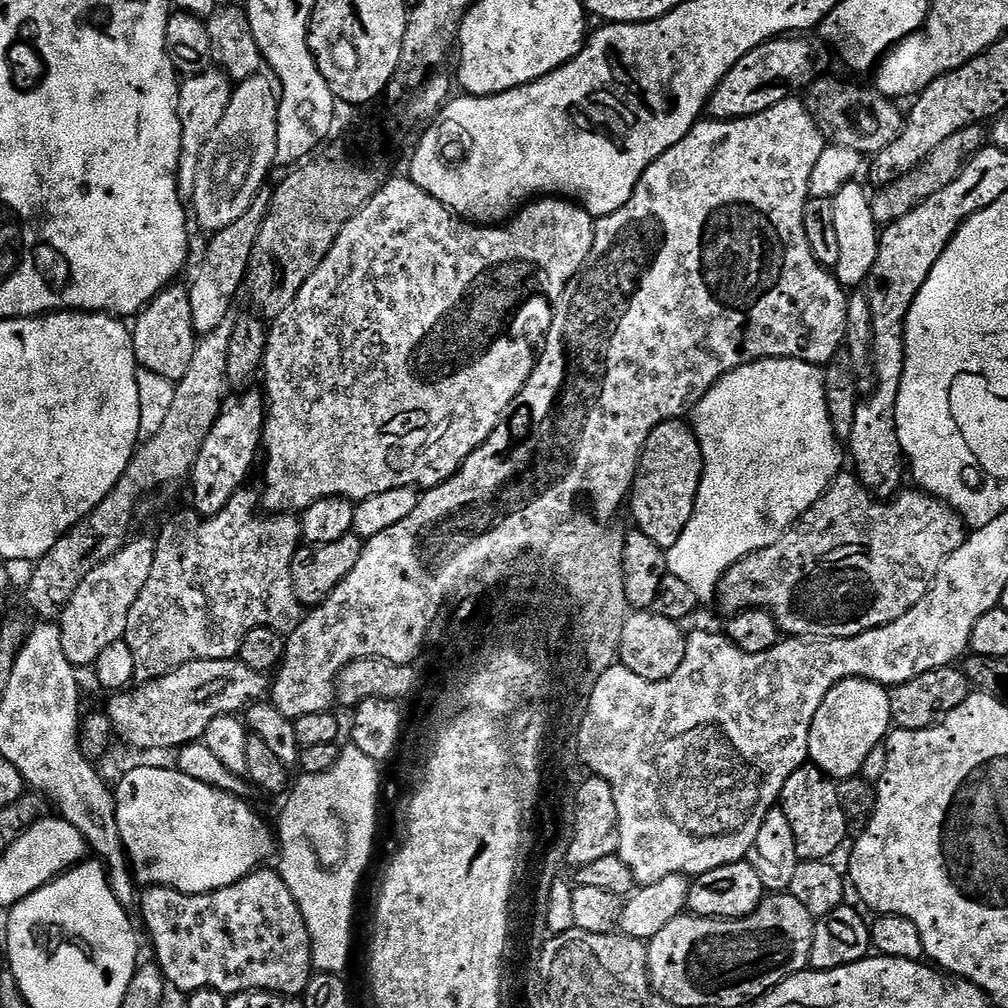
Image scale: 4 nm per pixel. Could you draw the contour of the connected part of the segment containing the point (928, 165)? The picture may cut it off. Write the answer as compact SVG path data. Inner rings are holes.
M984 124L966 126L962 130L958 130L958 134L950 134L950 138L946 138L946 142L941 142L937 148L930 150L930 154L926 154L924 161L914 170L910 170L910 174L902 174L902 178L898 178L898 182L890 182L884 188L875 189L871 193L870 199L877 225L887 226L898 222L898 218L910 214L910 210L914 210L914 206L922 206L922 202L926 202L926 198L931 198L933 194L938 194L938 190L950 186L950 182L954 182L954 178L958 178L958 174L962 174L962 170L970 162L972 155L981 152L989 140L990 132Z

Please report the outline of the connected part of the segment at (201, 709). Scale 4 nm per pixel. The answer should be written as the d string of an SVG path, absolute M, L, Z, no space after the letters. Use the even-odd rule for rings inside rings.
M238 658L195 660L153 680L137 683L131 690L117 691L106 711L119 743L121 740L144 752L156 752L159 748L178 750L184 744L197 743L214 718L243 713L248 705L263 701L269 692L269 677L250 670Z

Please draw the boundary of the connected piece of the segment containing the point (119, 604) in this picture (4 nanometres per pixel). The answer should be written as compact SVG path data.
M151 535L135 540L125 544L124 549L109 560L102 562L98 570L90 570L90 574L82 578L82 586L74 590L74 598L70 598L58 617L62 650L66 650L66 658L73 666L95 665L106 646L124 639L130 606L138 602L142 586L146 586L146 581L150 579L150 569L154 566L156 553L156 541Z

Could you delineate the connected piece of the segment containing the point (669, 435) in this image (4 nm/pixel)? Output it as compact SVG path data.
M679 419L654 426L650 438L646 438L644 453L640 456L640 471L630 493L632 520L636 523L633 525L659 548L667 550L674 546L674 542L682 538L690 514L694 514L694 502L703 473L702 450L698 438L692 433L691 423Z

